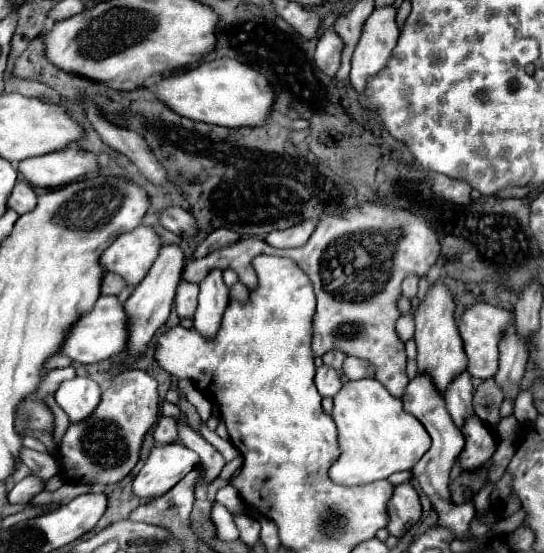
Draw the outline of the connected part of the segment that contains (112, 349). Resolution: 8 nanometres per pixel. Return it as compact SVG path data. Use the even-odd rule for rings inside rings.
M111 295L111 297L99 297L93 311L81 317L81 321L77 321L77 325L71 329L71 335L65 339L63 353L77 363L97 363L123 353L127 349L125 347L127 343L129 343L129 329L127 329L125 307L123 303L119 303L115 295ZM113 335L117 339L113 339Z

